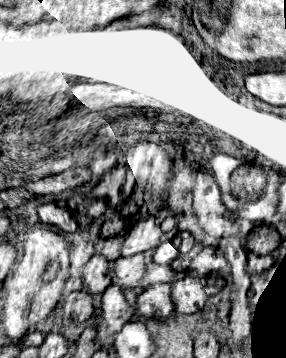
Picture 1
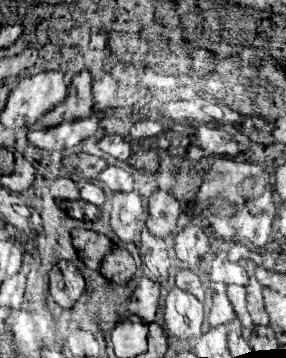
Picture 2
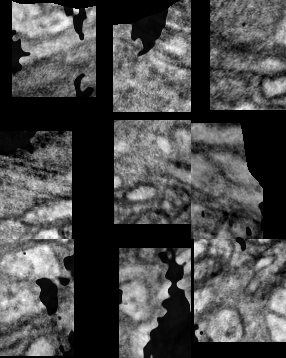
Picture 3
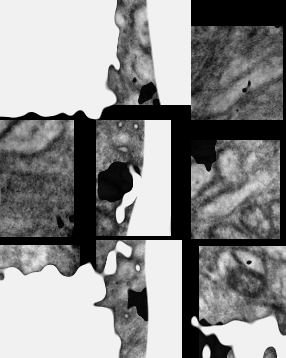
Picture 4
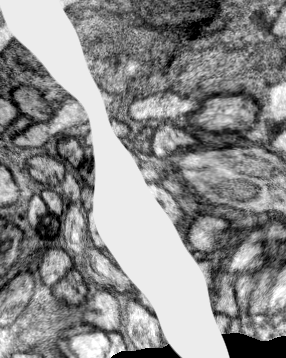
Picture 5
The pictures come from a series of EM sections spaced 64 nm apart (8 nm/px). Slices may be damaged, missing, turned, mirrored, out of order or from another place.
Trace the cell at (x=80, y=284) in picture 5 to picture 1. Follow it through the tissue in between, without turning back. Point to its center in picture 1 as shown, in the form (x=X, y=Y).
(x=155, y=302)

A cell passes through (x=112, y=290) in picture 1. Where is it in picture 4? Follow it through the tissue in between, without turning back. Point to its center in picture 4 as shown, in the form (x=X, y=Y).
(x=141, y=72)

